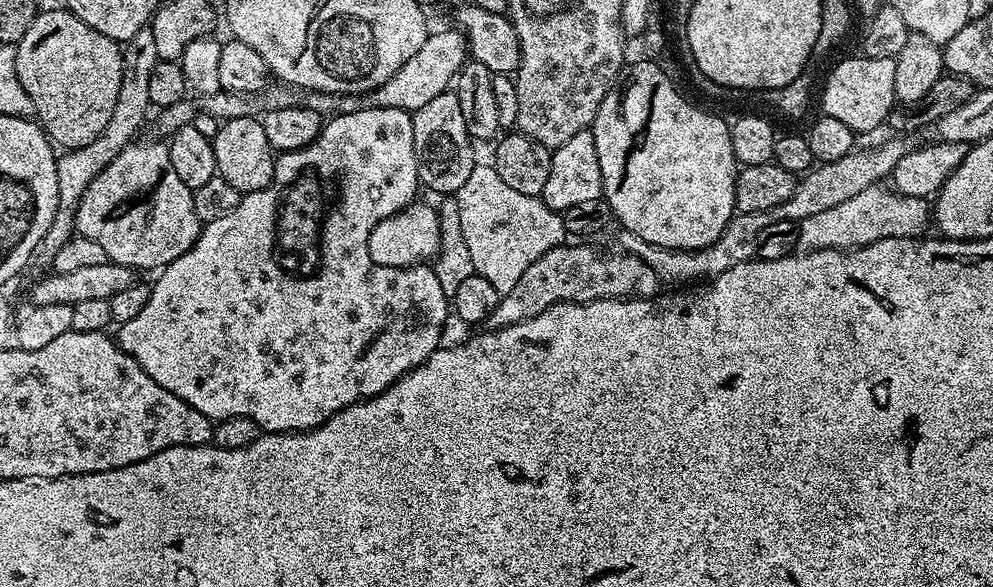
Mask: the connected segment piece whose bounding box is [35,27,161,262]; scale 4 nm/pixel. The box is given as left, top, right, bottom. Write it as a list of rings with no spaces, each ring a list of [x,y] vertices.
[[[151,27],[138,30],[134,38],[130,38],[122,48],[124,54],[124,69],[122,70],[122,86],[118,86],[118,102],[114,106],[114,114],[110,114],[110,122],[106,122],[106,130],[90,142],[90,146],[69,148],[61,151],[56,157],[56,170],[58,176],[58,206],[50,228],[38,242],[35,250],[37,257],[41,256],[44,262],[51,262],[54,254],[66,246],[66,242],[74,234],[76,211],[80,205],[82,194],[90,182],[94,182],[96,175],[114,158],[118,158],[120,151],[137,139],[136,131],[144,124],[148,112],[152,108],[150,102],[150,70],[161,60],[157,48],[154,46],[154,34]]]

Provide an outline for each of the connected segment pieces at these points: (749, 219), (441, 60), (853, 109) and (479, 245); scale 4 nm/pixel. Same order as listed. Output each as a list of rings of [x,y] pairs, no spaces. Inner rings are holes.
[[[892,138],[896,140],[884,140],[881,144],[876,144],[873,148],[868,148],[865,152],[853,150],[846,153],[842,158],[838,158],[833,164],[817,163],[811,172],[803,173],[799,177],[794,194],[790,194],[790,198],[786,198],[786,202],[782,202],[782,206],[774,206],[769,212],[736,212],[731,222],[726,226],[726,230],[722,230],[722,234],[710,246],[699,248],[693,252],[675,252],[672,248],[663,248],[662,246],[654,246],[650,242],[642,242],[642,238],[638,238],[633,232],[621,231],[619,247],[623,251],[632,253],[633,256],[642,258],[642,262],[646,262],[646,266],[650,266],[650,270],[654,270],[654,274],[668,286],[688,286],[693,282],[704,282],[709,278],[722,274],[726,270],[730,270],[730,266],[738,266],[742,262],[753,259],[756,256],[756,239],[758,234],[762,234],[765,226],[770,226],[770,222],[782,222],[783,220],[802,221],[812,217],[813,214],[822,214],[822,210],[830,210],[834,206],[838,206],[838,202],[846,202],[846,198],[854,198],[854,194],[859,194],[861,190],[866,190],[871,184],[880,184],[887,181],[891,177],[894,166],[898,166],[898,158],[902,158],[910,151],[910,144],[900,140],[904,138]]]
[[[459,30],[451,31],[433,31],[426,38],[426,42],[422,42],[422,50],[418,50],[418,54],[413,54],[402,65],[402,70],[398,70],[398,74],[394,74],[382,86],[369,92],[310,92],[297,90],[280,82],[272,82],[263,91],[250,94],[221,90],[214,95],[186,96],[174,102],[174,106],[166,106],[159,113],[160,124],[165,128],[165,133],[171,134],[182,126],[191,124],[193,118],[200,112],[212,114],[222,122],[240,117],[259,117],[270,110],[286,110],[287,108],[309,108],[325,118],[354,114],[358,110],[371,108],[397,108],[403,112],[417,112],[419,108],[426,106],[426,102],[438,98],[438,94],[449,91],[461,66],[469,59],[468,41],[465,40],[464,33]]]
[[[857,54],[838,61],[824,84],[823,115],[838,118],[838,122],[850,126],[854,134],[872,132],[880,127],[883,129],[892,109],[898,104],[894,90],[894,70],[893,58],[870,58]]]
[[[477,162],[454,197],[475,275],[486,278],[502,294],[514,290],[518,278],[546,250],[565,243],[563,215],[546,207],[540,196],[518,194],[518,190],[506,186],[491,163]]]

